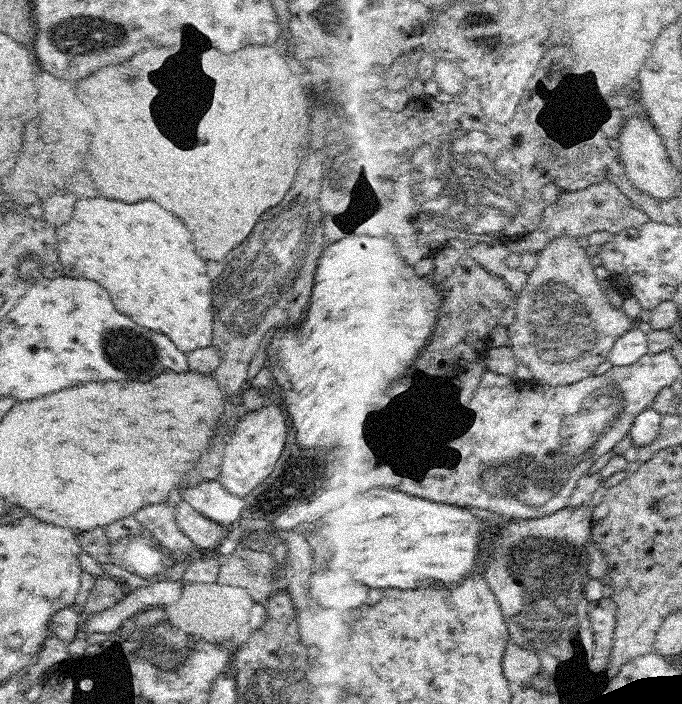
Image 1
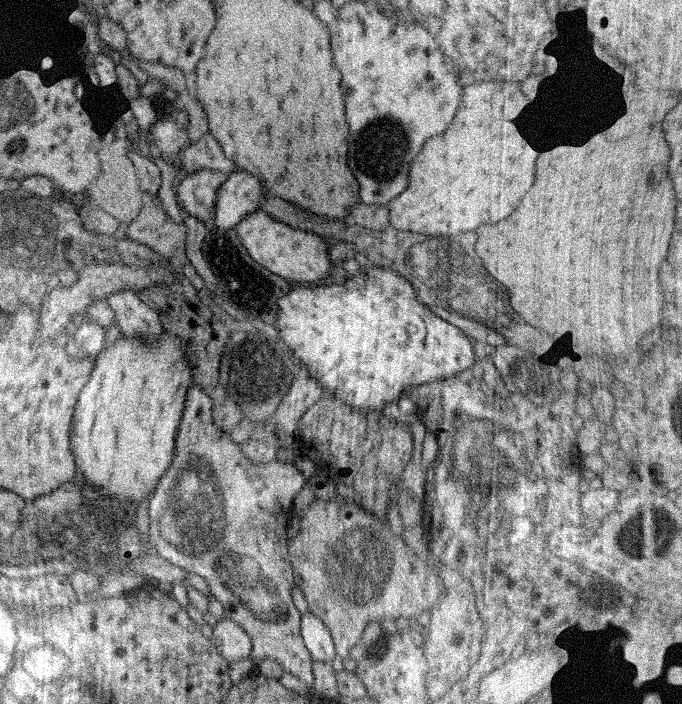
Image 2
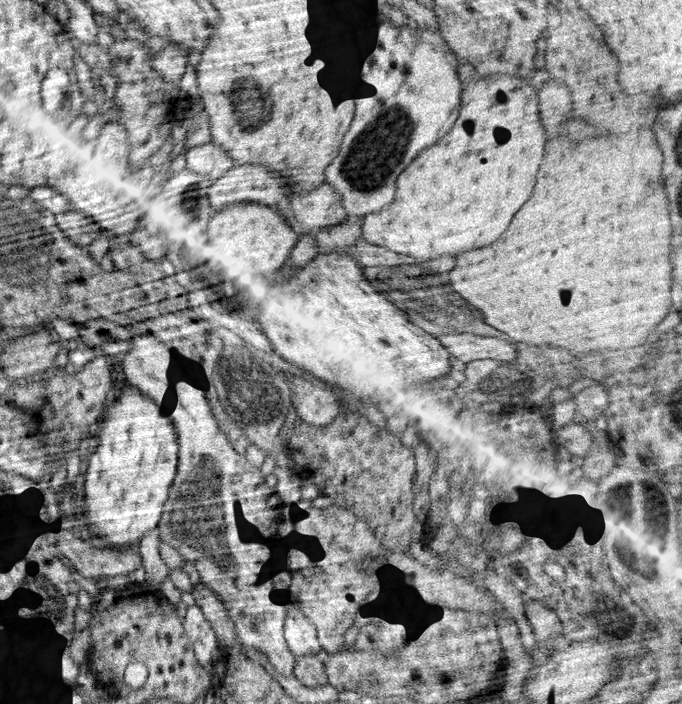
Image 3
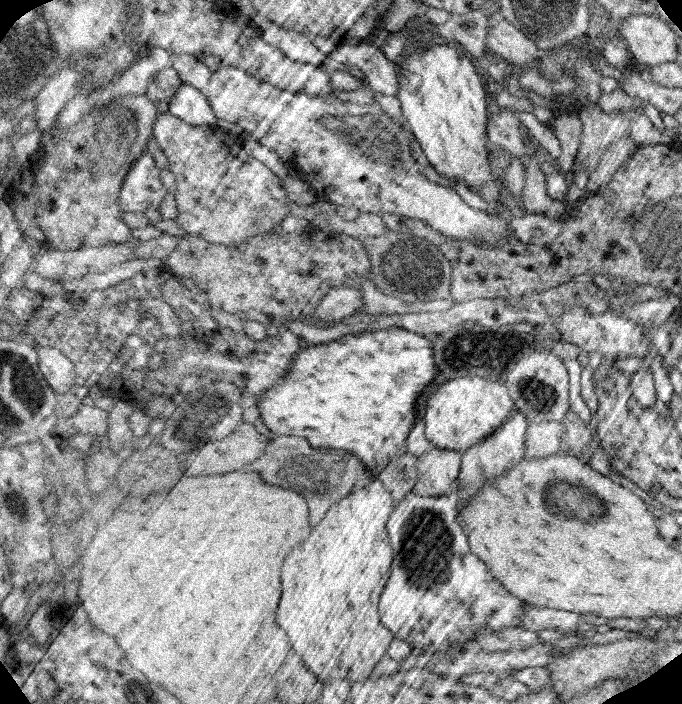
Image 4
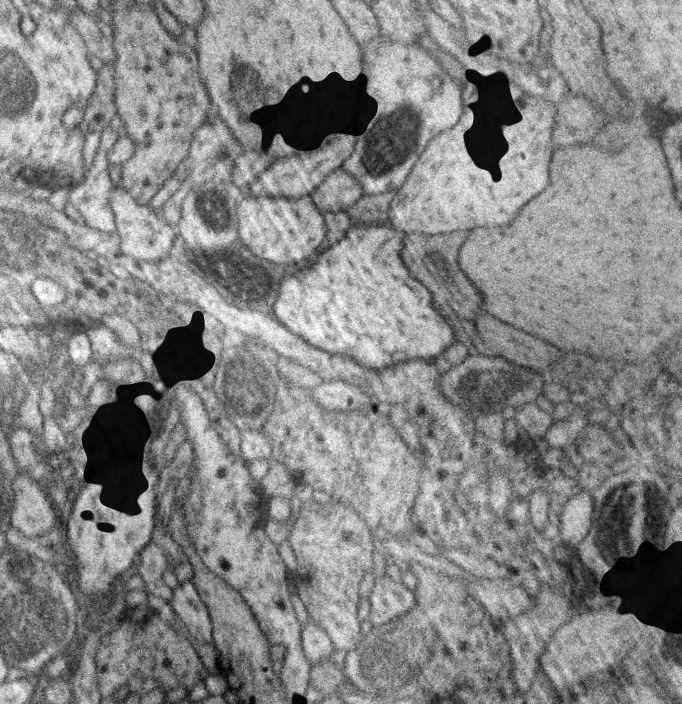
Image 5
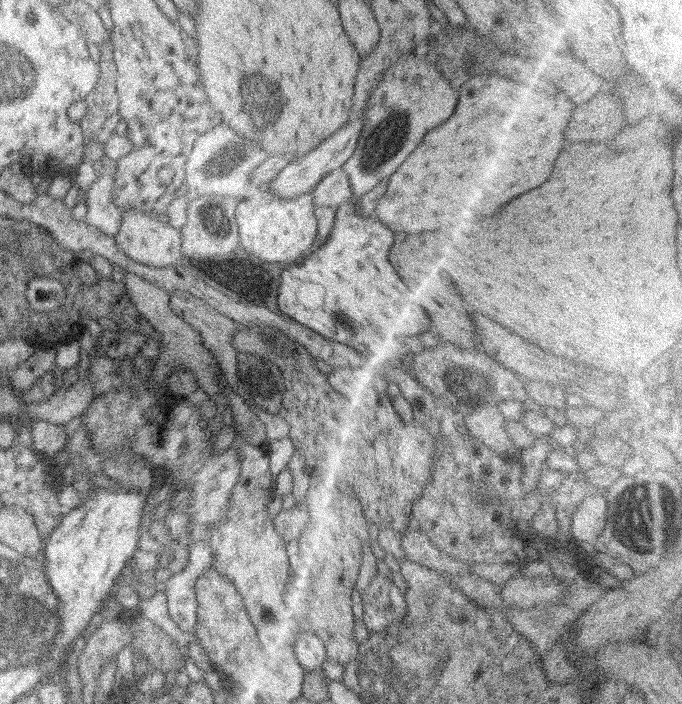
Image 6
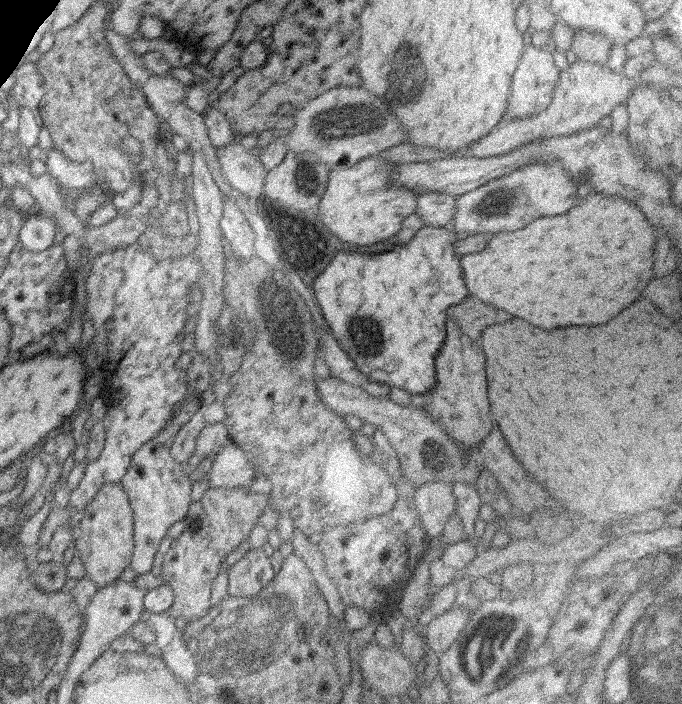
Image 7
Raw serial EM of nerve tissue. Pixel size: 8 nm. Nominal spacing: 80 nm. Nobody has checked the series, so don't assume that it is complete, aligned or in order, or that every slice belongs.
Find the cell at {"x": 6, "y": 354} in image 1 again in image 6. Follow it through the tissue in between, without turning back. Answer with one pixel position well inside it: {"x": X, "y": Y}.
{"x": 410, "y": 100}

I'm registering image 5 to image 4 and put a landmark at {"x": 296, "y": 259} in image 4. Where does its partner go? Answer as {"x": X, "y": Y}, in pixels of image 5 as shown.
{"x": 321, "y": 460}

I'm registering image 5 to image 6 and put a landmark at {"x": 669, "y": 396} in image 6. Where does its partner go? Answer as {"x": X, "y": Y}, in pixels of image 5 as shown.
{"x": 667, "y": 388}

